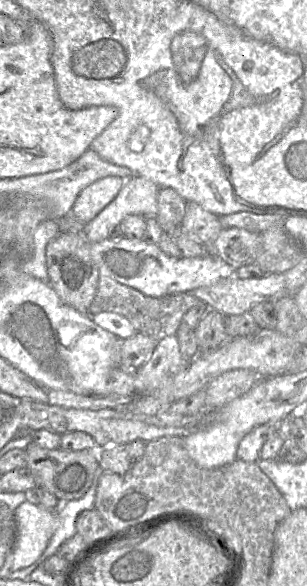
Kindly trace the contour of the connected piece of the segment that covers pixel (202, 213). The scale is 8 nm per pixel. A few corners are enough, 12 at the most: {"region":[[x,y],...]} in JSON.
{"region":[[187,202],[182,231],[210,247],[223,230],[219,216]]}

